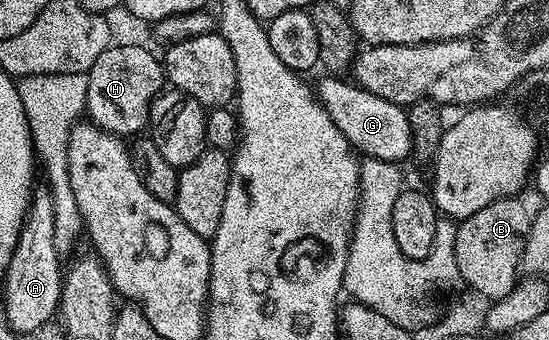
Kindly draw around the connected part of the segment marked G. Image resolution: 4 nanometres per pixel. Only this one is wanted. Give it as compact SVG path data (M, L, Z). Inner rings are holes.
M340 75L325 76L325 81L318 85L318 97L330 119L346 135L353 150L365 158L373 157L393 163L403 162L403 157L413 152L411 125L407 112L401 106L390 103L370 91Z

